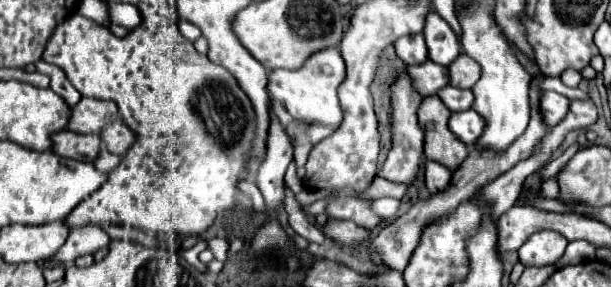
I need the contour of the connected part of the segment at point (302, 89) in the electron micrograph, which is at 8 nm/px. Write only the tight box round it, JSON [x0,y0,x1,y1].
[267,48,345,167]

